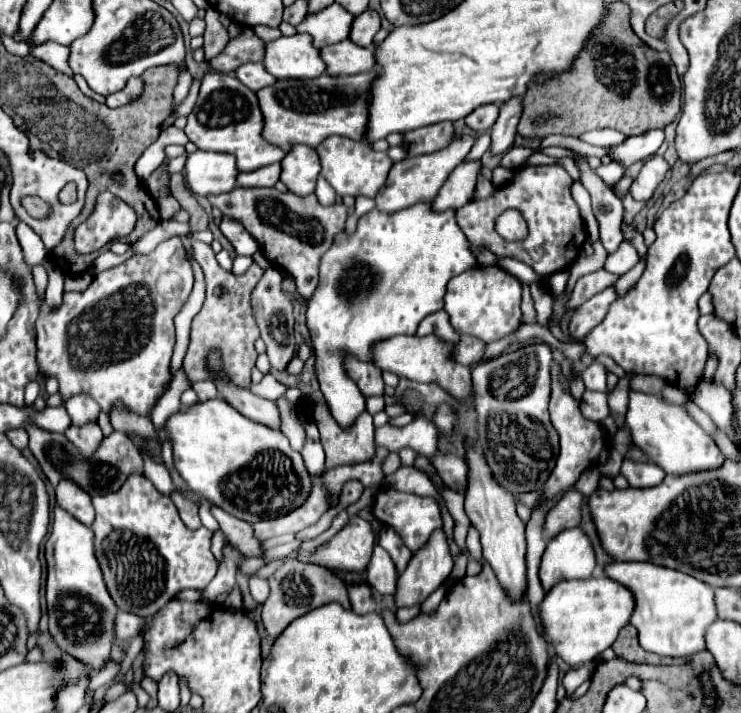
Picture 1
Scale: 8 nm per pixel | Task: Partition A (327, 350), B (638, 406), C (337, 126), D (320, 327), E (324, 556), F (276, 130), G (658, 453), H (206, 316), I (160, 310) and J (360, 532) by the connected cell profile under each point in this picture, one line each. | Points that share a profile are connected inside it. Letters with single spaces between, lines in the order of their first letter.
A D
B G
C F
E J
H
I

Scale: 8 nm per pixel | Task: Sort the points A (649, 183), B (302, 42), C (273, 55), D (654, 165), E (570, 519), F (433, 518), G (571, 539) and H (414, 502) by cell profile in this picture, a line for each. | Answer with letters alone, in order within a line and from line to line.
A D
B C
E
F H
G

